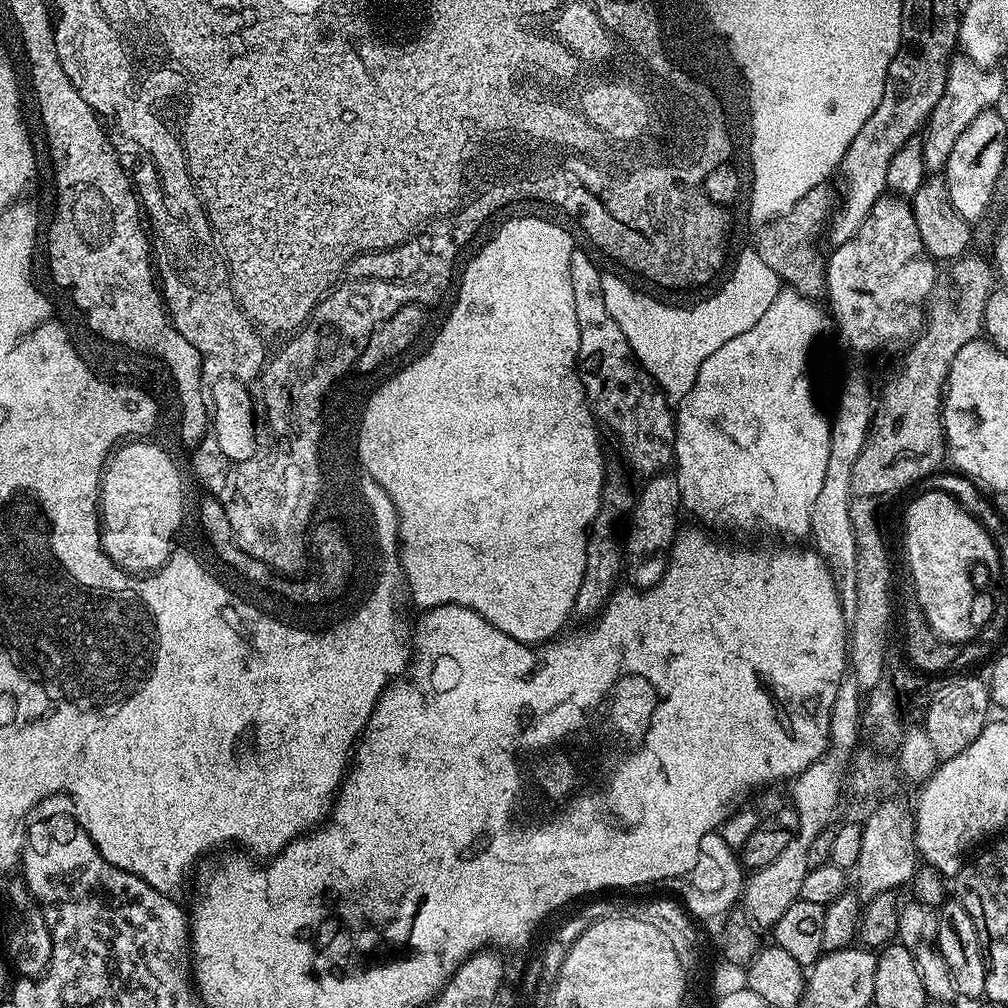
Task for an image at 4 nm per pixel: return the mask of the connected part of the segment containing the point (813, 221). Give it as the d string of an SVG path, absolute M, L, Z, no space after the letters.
M821 186L810 190L784 216L776 217L776 227L769 228L761 241L761 251L770 270L776 270L781 281L807 300L819 299L826 292L824 274L826 271L825 253L816 249L816 239L822 236L834 208L834 196Z

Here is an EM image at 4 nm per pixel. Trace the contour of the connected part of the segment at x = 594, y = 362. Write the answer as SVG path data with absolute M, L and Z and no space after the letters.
M576 251L570 257L570 286L574 286L574 314L578 314L578 338L580 339L578 367L580 380L584 383L584 389L588 395L588 403L591 404L597 421L603 427L605 424L616 435L625 462L642 476L641 478L663 473L673 463L676 446L676 427L674 418L670 418L668 397L660 391L650 373L636 360L635 353L630 350L630 342L626 342L626 334L622 334L618 322L610 318L610 310L606 310L602 294L599 268L583 251Z

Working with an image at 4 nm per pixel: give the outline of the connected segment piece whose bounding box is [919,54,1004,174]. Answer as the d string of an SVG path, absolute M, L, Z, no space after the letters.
M957 55L948 66L946 90L942 90L942 98L938 98L938 106L934 106L929 114L928 123L924 125L919 139L925 169L932 174L943 170L950 158L950 150L954 150L954 142L958 142L966 126L970 126L970 122L974 122L978 114L995 109L996 103L1003 96L1004 76L1000 70L979 68L967 56Z

